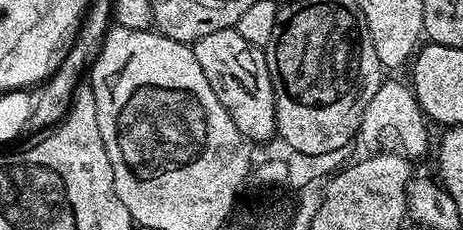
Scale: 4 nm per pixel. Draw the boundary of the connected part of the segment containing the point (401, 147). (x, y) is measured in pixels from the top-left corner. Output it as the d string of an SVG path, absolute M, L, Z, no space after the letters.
M385 79L381 81L378 92L366 106L358 138L369 151L398 154L409 160L417 160L428 148L426 125L428 120L411 87L407 83Z

